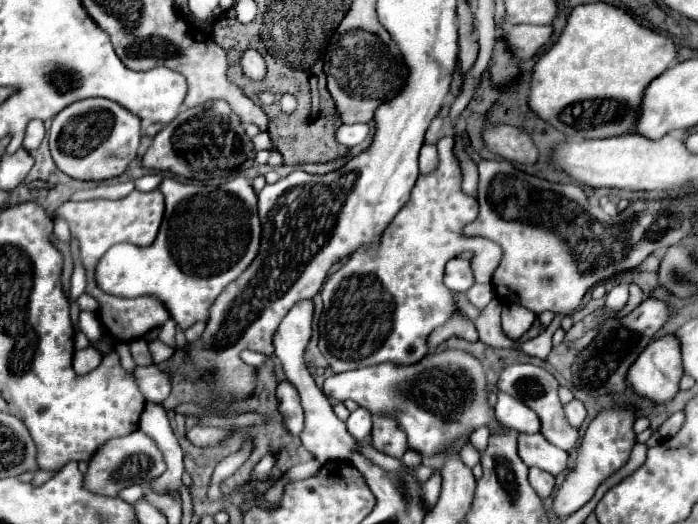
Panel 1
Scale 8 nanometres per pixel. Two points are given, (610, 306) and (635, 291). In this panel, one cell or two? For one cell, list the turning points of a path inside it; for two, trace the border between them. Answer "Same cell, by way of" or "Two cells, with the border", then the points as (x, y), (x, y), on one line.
Two cells, with the border (613, 315), (628, 302), (629, 284)

